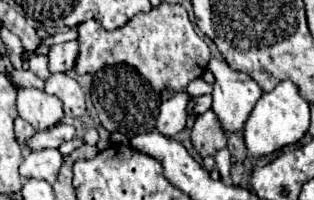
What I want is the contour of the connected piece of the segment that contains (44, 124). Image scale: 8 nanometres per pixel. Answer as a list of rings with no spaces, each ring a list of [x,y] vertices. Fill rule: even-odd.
[[[18,89],[18,115],[36,131],[56,125],[62,117],[62,101],[42,89]]]

